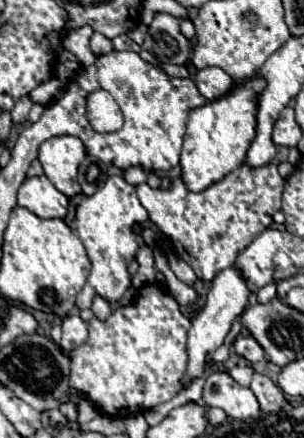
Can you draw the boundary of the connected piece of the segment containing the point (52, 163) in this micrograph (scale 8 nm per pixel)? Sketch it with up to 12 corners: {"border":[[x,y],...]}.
{"border":[[52,136],[38,154],[44,174],[68,198],[80,194],[86,158],[76,136]]}

